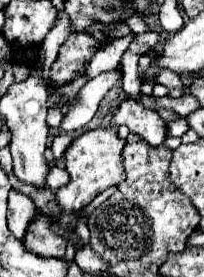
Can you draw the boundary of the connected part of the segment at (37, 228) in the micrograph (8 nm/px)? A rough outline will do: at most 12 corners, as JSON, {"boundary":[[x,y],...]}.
{"boundary":[[40,211],[28,225],[24,245],[42,257],[62,259],[66,239],[52,231]]}

